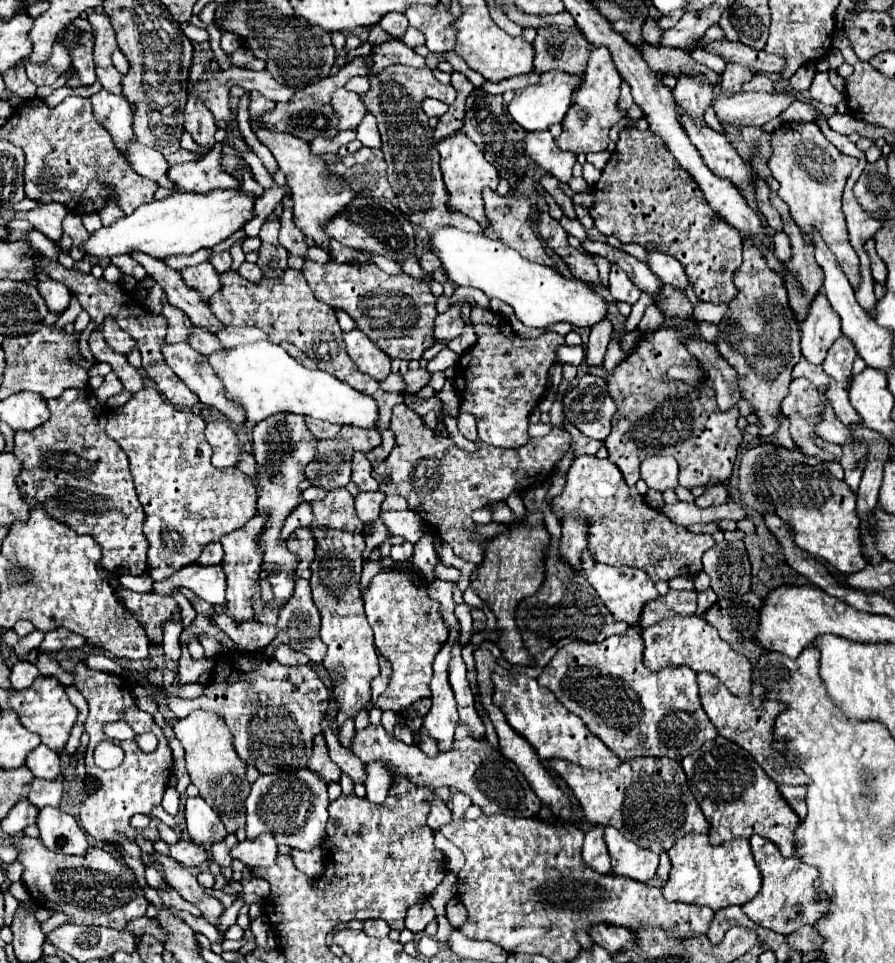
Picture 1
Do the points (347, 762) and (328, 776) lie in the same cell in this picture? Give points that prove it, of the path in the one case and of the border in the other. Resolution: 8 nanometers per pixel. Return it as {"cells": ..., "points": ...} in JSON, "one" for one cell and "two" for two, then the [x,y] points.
{"cells":"two","points":[[322,733],[324,734],[332,762],[343,773]]}

